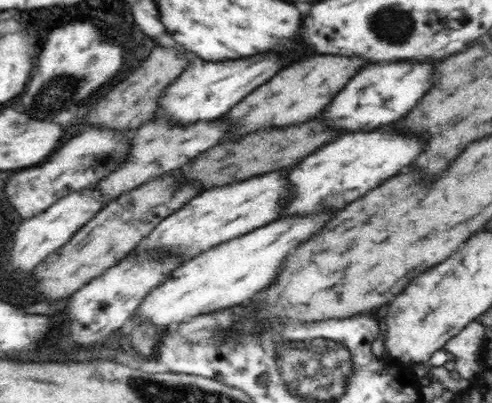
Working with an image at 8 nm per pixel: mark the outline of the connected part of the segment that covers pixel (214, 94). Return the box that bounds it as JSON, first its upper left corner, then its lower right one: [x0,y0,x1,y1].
[154,55,280,126]

